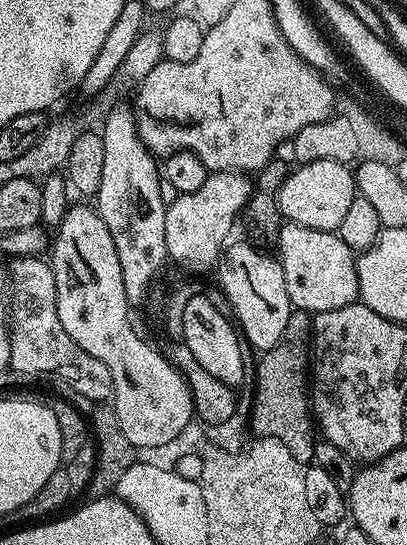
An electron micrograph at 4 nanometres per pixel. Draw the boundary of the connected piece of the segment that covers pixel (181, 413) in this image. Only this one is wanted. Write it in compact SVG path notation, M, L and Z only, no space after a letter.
M69 207L65 216L62 218L59 227L55 229L54 239L50 244L50 263L54 270L58 322L62 322L62 330L66 330L66 334L70 334L70 338L74 338L74 342L78 342L78 346L82 346L82 350L86 350L86 354L98 358L98 362L102 362L112 372L112 398L110 404L111 407L116 409L118 426L122 426L122 434L126 434L126 438L130 438L133 448L137 450L143 450L143 448L164 448L167 444L174 443L175 440L187 430L188 423L190 423L191 420L194 420L192 389L189 381L181 376L180 371L176 369L176 365L168 359L167 355L165 355L161 349L159 352L154 345L147 344L147 342L136 333L136 328L132 325L131 318L128 317L130 305L126 298L126 286L122 286L122 266L118 266L118 250L114 250L114 238L110 238L110 230L106 230L106 222L102 222L102 218L97 214L95 207Z

